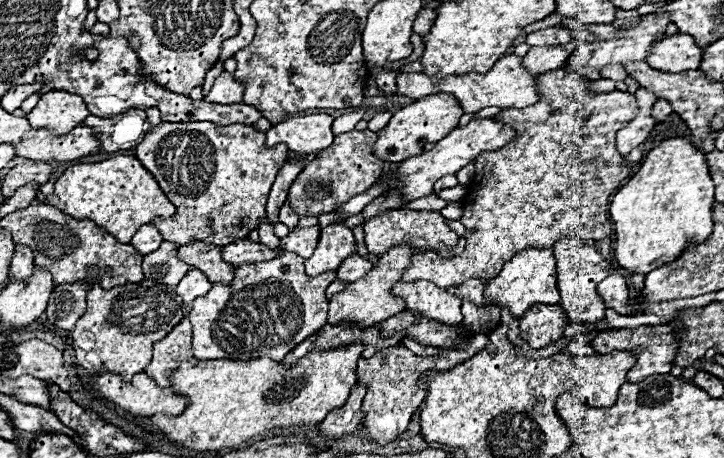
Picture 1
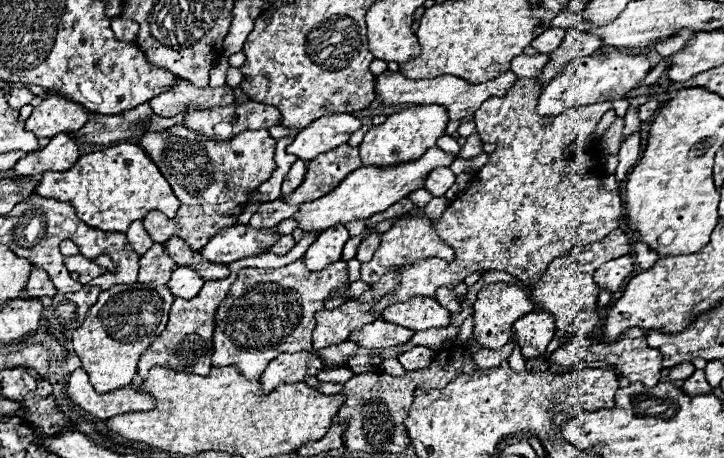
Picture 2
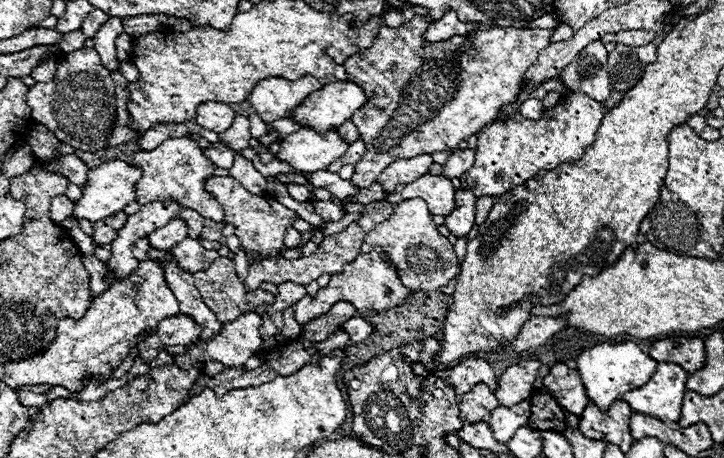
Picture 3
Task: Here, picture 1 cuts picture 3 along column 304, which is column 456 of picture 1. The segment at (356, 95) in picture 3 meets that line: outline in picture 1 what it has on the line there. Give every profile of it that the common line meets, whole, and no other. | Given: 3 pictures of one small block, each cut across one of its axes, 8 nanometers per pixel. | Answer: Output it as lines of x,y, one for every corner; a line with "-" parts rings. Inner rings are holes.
438,92
432,96
420,98
414,104
398,110
392,116
392,120
388,122
388,126
378,132
378,140
374,144
374,154
386,162
402,162
410,156
422,154
422,148
426,144
434,144
434,142
442,140
448,132
452,132
458,126
458,120
462,114
464,112
458,106
458,100
454,96

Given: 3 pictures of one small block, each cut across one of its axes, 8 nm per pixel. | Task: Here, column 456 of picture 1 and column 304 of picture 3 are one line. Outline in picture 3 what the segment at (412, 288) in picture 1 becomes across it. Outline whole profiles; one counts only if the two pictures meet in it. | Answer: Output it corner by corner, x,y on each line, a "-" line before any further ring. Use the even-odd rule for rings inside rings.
372,250
368,254
358,254
356,260
348,262
344,266
344,272
342,274
336,274
330,278
328,286
320,288
318,290
318,296
314,300
310,300
310,296
304,296
300,302
294,304
294,318
298,320
298,324
306,324
310,320
314,320
316,316
322,316
326,314
332,304
336,302
350,302
356,310
376,310
376,312
384,312
384,310
390,310
394,306
400,306
406,302
408,296
412,296
414,290
406,288
400,280
400,274
398,270
388,264
380,252

